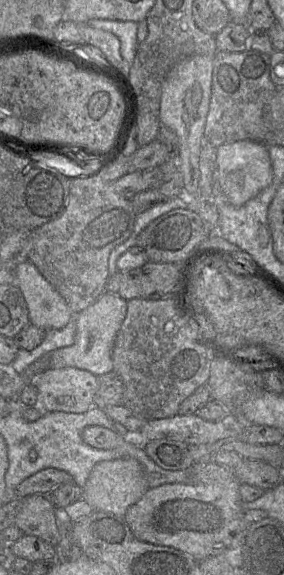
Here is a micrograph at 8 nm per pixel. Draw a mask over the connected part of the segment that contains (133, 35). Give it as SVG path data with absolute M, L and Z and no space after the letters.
M93 19L90 20L88 24L97 29L108 31L116 35L120 40L120 52L122 57L129 64L133 63L138 49L137 22Z

